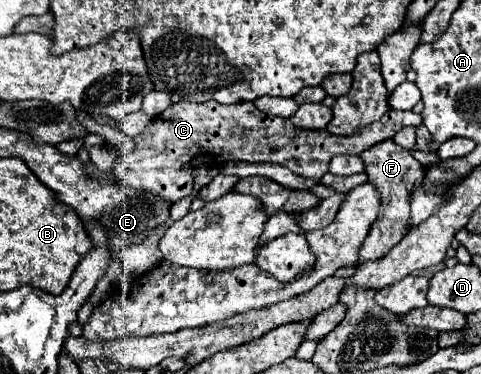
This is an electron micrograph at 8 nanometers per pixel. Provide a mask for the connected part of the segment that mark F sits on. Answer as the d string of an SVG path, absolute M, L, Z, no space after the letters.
M387 139L383 143L373 145L371 149L365 149L363 155L359 155L365 165L365 173L369 175L369 183L379 191L381 195L381 207L375 223L371 225L371 231L367 239L363 241L363 247L359 251L359 263L363 261L375 261L391 251L407 233L407 219L409 219L409 191L413 185L419 185L425 177L425 169L419 161L415 161L409 151L399 147L393 139Z

